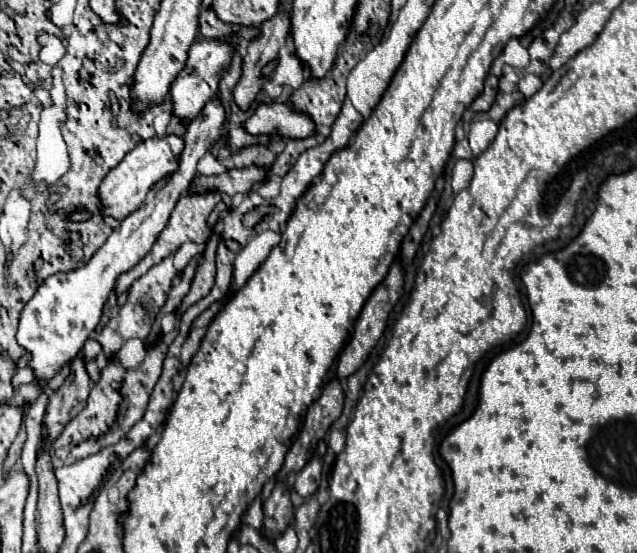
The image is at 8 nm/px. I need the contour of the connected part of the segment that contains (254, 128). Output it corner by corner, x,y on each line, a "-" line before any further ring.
260,103
258,107
256,107
256,111
254,111
254,115
250,117
250,119
246,119
244,121
244,125
242,125
250,135
278,135
278,137
288,137
288,139
306,139
306,137
310,137
310,135
314,135
316,133
316,127
314,127
314,121
306,115
306,113
302,113
302,111
298,111
298,109
294,109
292,105
288,105
288,103

